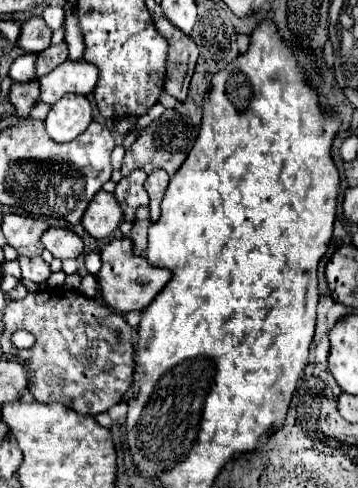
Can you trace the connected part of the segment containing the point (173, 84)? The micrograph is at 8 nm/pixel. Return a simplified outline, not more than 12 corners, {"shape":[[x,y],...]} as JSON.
{"shape":[[167,18],[155,20],[167,40],[165,92],[185,102],[199,56],[195,42]]}

